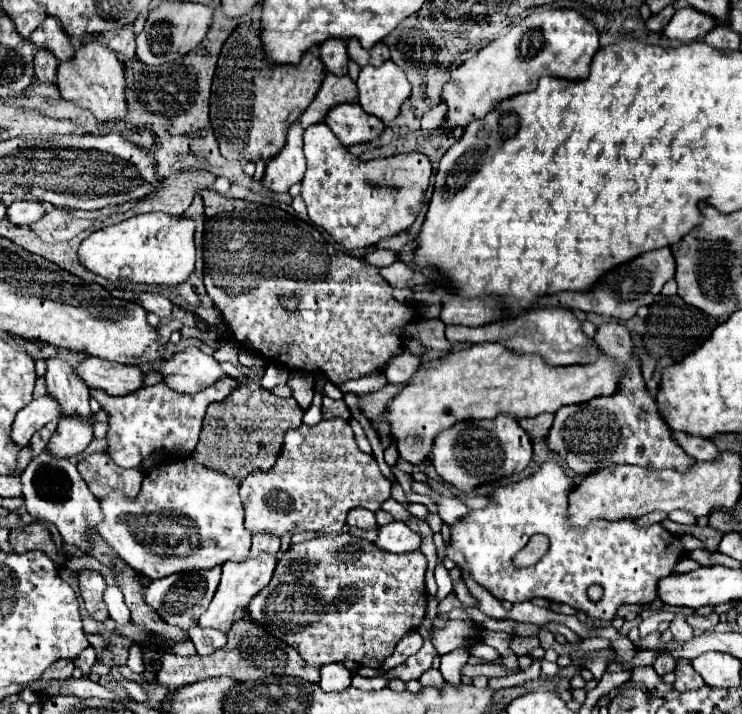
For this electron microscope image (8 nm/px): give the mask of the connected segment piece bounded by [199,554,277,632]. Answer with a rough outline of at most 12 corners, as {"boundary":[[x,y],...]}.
{"boundary":[[271,554],[227,562],[201,628],[229,632],[269,584]]}

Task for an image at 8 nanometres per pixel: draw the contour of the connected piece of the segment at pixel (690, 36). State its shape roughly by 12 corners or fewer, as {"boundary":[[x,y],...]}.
{"boundary":[[681,8],[663,36],[693,42],[717,22],[693,8]]}

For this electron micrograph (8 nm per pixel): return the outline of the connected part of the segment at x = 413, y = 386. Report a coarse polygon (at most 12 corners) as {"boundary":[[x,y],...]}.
{"boundary":[[497,342],[417,368],[383,418],[419,466],[459,420],[615,394],[621,366],[549,368]]}

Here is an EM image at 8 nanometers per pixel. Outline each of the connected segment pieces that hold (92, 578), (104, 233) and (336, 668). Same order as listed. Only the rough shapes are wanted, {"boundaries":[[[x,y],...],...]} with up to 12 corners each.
{"boundaries":[[[97,572],[79,574],[85,608],[99,622],[109,618],[105,584]],[[161,212],[93,232],[79,262],[115,283],[177,286],[195,222]],[[341,664],[321,666],[325,692],[351,686],[351,672]]]}

